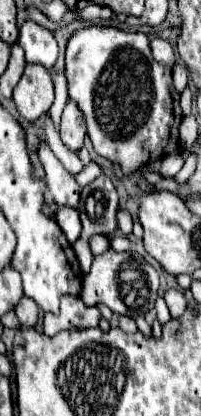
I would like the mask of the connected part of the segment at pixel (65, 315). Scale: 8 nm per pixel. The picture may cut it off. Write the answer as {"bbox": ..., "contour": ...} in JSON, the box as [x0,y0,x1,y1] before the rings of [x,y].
{"bbox":[44,296,100,336],"contour":[[[66,296],[60,302],[60,314],[44,316],[44,334],[54,336],[60,330],[68,328],[94,328],[100,322],[98,308],[86,308],[86,304],[76,296]]]}

